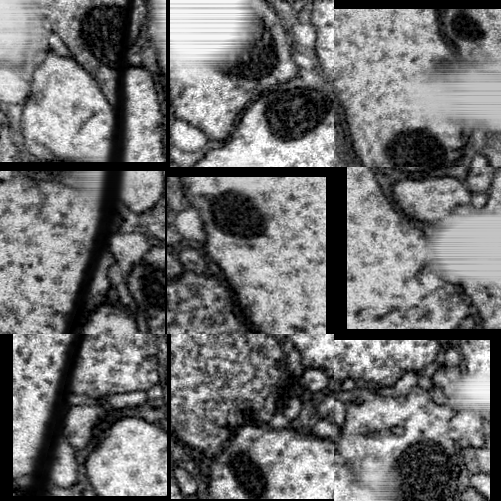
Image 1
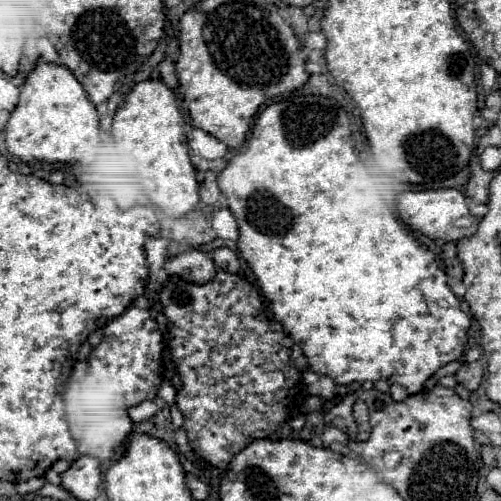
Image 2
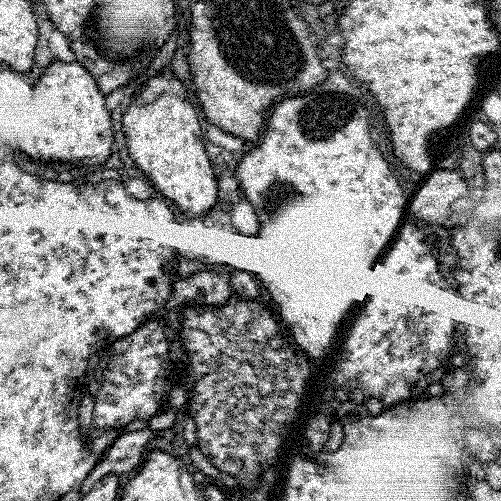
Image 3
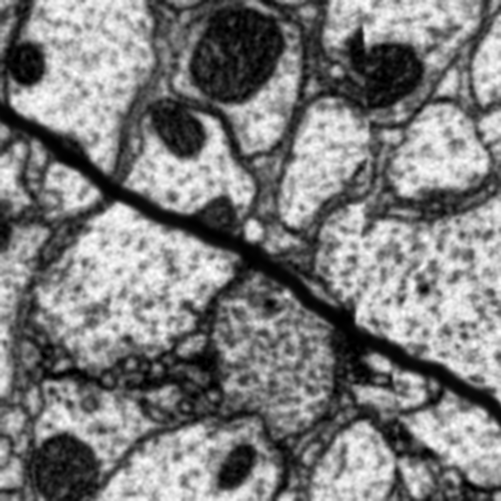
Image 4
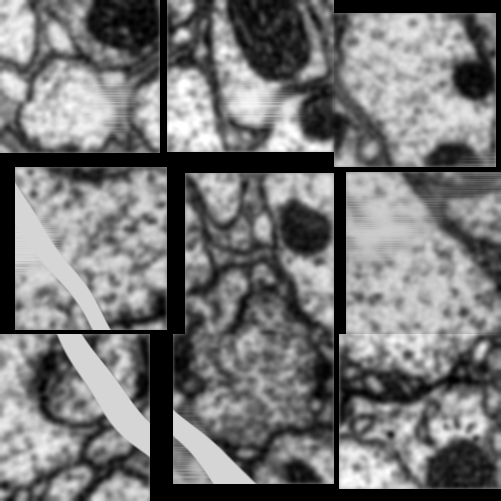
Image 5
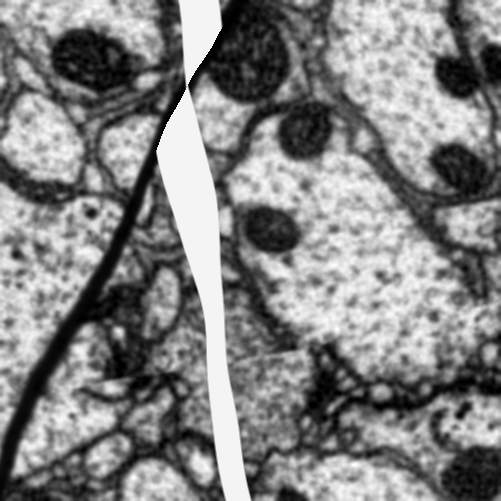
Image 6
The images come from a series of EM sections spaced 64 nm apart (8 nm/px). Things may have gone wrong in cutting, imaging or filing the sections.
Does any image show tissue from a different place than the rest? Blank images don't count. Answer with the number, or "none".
none

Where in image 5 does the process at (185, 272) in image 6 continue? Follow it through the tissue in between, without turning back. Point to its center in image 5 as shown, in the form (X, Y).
(263, 277)

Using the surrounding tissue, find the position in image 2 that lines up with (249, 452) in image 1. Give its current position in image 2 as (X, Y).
(258, 458)

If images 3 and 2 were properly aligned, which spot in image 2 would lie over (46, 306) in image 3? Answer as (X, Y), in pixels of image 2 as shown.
(38, 291)

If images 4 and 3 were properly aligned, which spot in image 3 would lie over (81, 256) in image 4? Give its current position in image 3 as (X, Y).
(416, 267)

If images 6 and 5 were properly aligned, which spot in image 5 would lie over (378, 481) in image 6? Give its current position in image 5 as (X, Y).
(380, 474)

